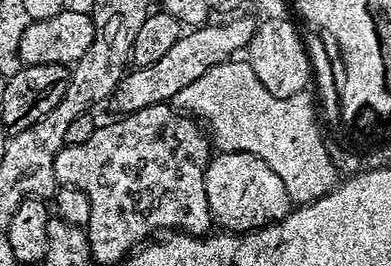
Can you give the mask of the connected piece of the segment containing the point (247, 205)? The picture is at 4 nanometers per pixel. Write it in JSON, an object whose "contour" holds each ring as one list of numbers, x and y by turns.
{"contour":[[237,150,217,153,209,161,206,168,206,200,215,225,228,232,247,232,267,226,283,218,290,206,286,184,278,180,274,168,258,156]]}

